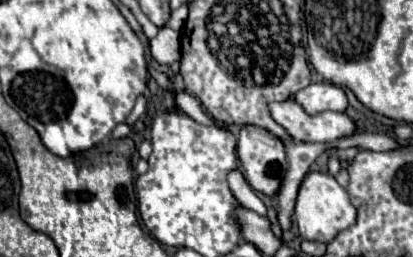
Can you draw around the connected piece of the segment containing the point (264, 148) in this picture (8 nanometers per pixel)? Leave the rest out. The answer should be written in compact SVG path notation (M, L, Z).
M249 124L239 132L237 154L251 188L271 198L287 170L287 154L281 140L265 128Z

